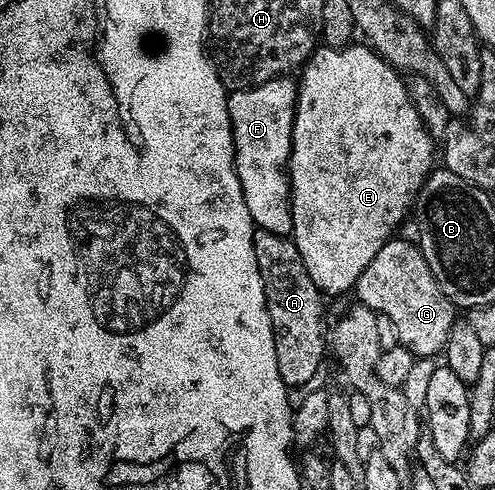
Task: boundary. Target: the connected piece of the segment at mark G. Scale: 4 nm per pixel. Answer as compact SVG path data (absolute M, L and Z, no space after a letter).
M401 236L385 243L383 248L363 268L355 287L360 305L387 316L395 324L397 341L406 346L418 359L440 355L447 344L447 332L455 320L453 302L435 280L427 260L421 255L420 245L404 242Z

